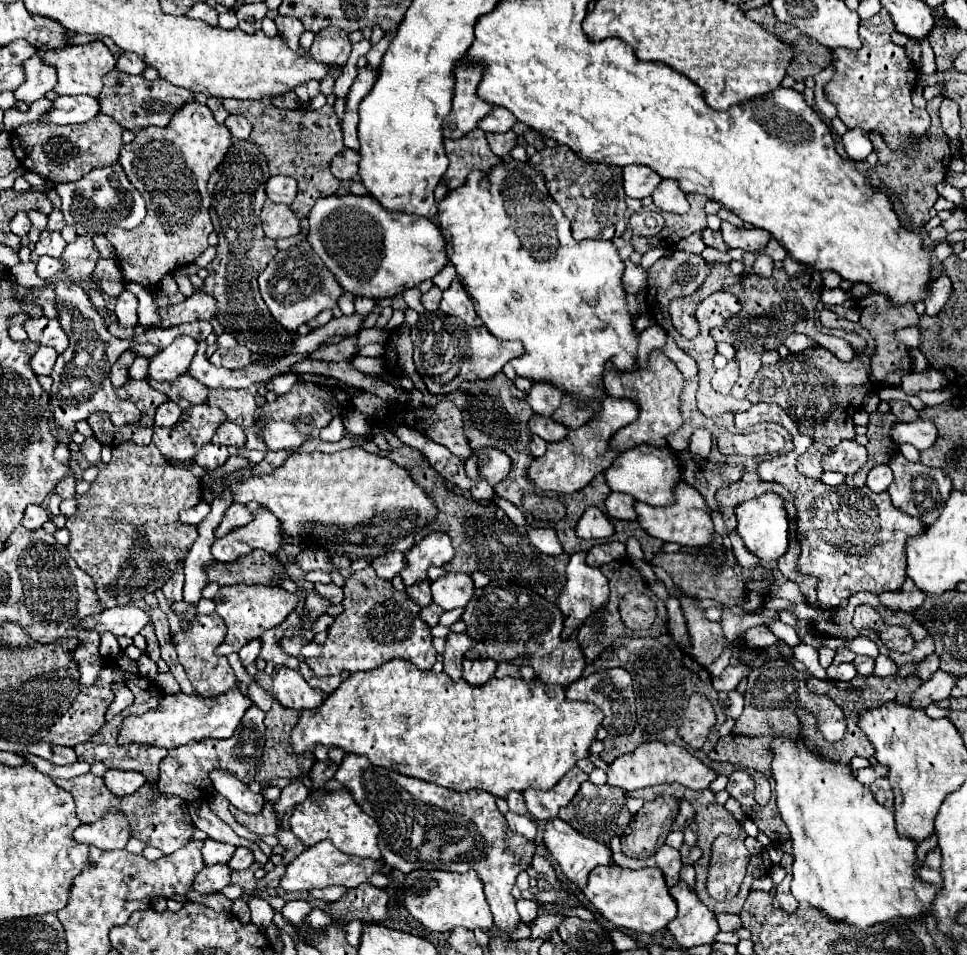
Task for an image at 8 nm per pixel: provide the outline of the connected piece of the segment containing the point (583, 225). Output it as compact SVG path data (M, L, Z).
M568 146L542 148L530 158L530 162L546 176L550 194L570 220L572 234L576 240L584 238L612 240L616 236L622 236L622 232L626 230L626 218L624 218L626 194L622 186L620 166L610 166L602 162L584 162Z

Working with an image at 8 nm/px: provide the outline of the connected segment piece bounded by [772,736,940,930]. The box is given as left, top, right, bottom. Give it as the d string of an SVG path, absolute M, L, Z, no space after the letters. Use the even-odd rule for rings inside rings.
M776 736L772 750L776 804L790 830L794 848L792 896L798 902L806 900L830 920L846 922L858 930L896 918L922 920L924 916L930 916L930 906L934 904L934 896L940 892L940 886L920 880L918 870L924 862L916 856L916 842L898 834L894 814L874 800L870 788L856 780L852 768L848 764L830 762L814 754L800 740L794 742L786 736Z

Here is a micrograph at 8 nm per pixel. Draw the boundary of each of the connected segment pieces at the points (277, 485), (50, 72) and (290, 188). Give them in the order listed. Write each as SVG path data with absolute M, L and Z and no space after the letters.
M348 448L334 454L324 452L312 452L312 454L292 454L286 458L286 462L276 468L272 474L266 476L250 476L236 482L230 482L226 474L222 474L212 488L214 496L222 492L224 486L230 486L234 492L234 502L258 502L260 506L268 508L282 524L284 532L288 536L312 536L320 544L326 544L336 554L350 554L358 558L374 558L382 552L408 552L414 546L414 536L424 526L432 524L438 516L438 508L434 500L426 494L424 488L420 488L410 472L392 460L388 456L378 456L372 452L366 452L364 448Z
M42 56L28 58L24 62L24 74L26 74L26 82L20 84L14 90L14 96L18 100L22 100L22 102L28 102L28 104L32 104L34 100L42 98L58 82L56 68L52 64L46 64L42 60Z
M272 176L266 182L266 196L274 204L292 204L296 196L296 180L290 176Z

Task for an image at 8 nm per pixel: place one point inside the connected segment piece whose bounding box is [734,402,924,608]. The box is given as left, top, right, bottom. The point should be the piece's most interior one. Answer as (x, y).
(852, 539)

